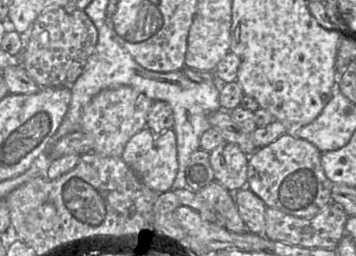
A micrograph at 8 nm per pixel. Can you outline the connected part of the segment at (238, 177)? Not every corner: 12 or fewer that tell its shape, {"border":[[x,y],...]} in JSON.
{"border":[[223,142],[210,152],[214,180],[232,193],[247,186],[249,156]]}

